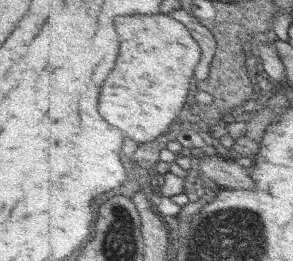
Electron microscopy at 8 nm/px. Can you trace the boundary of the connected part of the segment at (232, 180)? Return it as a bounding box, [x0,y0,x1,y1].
[193,151,255,190]

